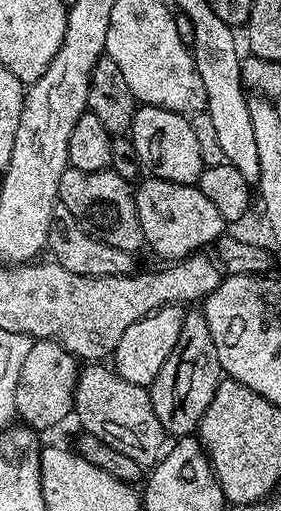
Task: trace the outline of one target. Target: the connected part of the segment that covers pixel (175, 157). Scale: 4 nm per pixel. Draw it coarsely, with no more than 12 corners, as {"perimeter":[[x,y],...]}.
{"perimeter":[[138,105],[131,137],[152,177],[184,186],[205,165],[186,115]]}

